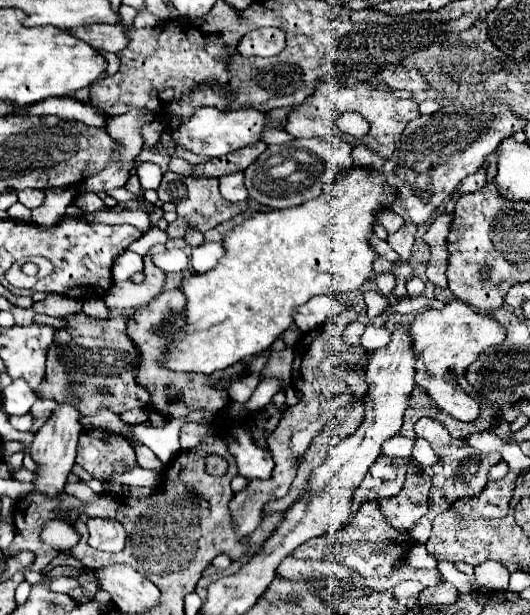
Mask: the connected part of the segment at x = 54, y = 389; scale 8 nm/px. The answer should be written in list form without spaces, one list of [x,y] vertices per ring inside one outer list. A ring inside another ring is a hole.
[[[84,312],[72,314],[66,318],[66,328],[56,330],[56,342],[48,348],[46,354],[46,376],[42,382],[44,396],[62,402],[68,394],[68,384],[78,384],[80,392],[72,392],[78,398],[78,406],[82,414],[96,414],[98,408],[108,408],[116,414],[146,408],[150,404],[150,394],[142,386],[136,384],[134,370],[138,366],[138,350],[124,334],[126,320],[98,320],[90,318]],[[96,390],[108,390],[112,396],[102,396]]]

